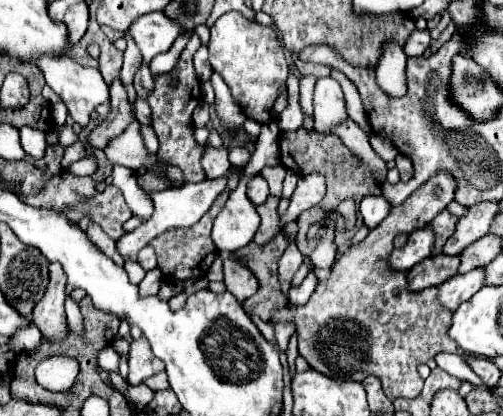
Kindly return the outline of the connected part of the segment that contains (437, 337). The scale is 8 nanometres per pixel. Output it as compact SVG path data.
M439 170L435 176L431 176L419 190L415 190L403 204L393 206L389 216L373 230L369 230L367 238L349 250L341 254L341 258L331 268L331 276L327 282L319 282L315 292L311 294L309 302L305 306L285 306L281 310L275 310L271 314L271 324L279 322L291 322L295 324L295 334L299 342L299 356L307 360L307 364L327 374L335 380L353 380L361 382L367 376L375 376L381 380L383 392L389 400L399 396L417 396L423 388L423 378L417 372L417 364L433 360L439 352L459 352L459 346L447 338L447 326L451 326L451 314L447 310L441 310L437 306L437 288L423 290L419 294L409 292L407 286L407 274L395 272L389 268L387 258L393 250L393 238L399 232L411 234L413 230L423 228L429 220L433 220L443 208L447 208L449 202L453 202L457 190L455 176L449 170Z

